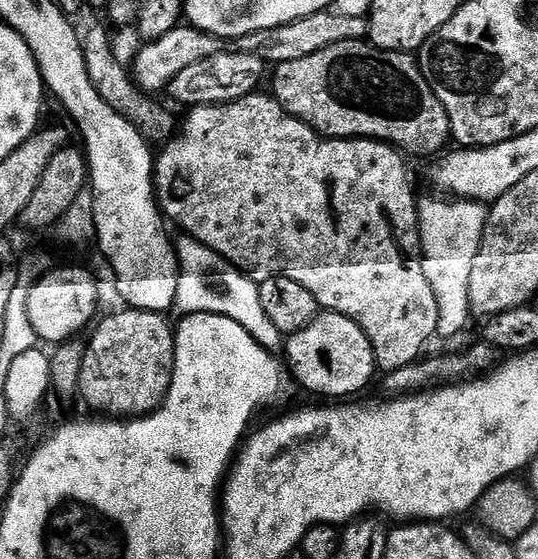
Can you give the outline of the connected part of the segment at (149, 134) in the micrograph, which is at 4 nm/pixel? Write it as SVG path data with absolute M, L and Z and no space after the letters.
M93 25L89 30L84 30L81 46L91 83L101 92L103 99L107 99L107 103L111 107L115 107L115 111L123 114L150 142L164 142L175 131L175 121L173 125L172 115L163 106L156 105L152 96L146 95L138 89L126 66L117 62L113 54L113 44L111 38L109 39L108 31L101 25Z

